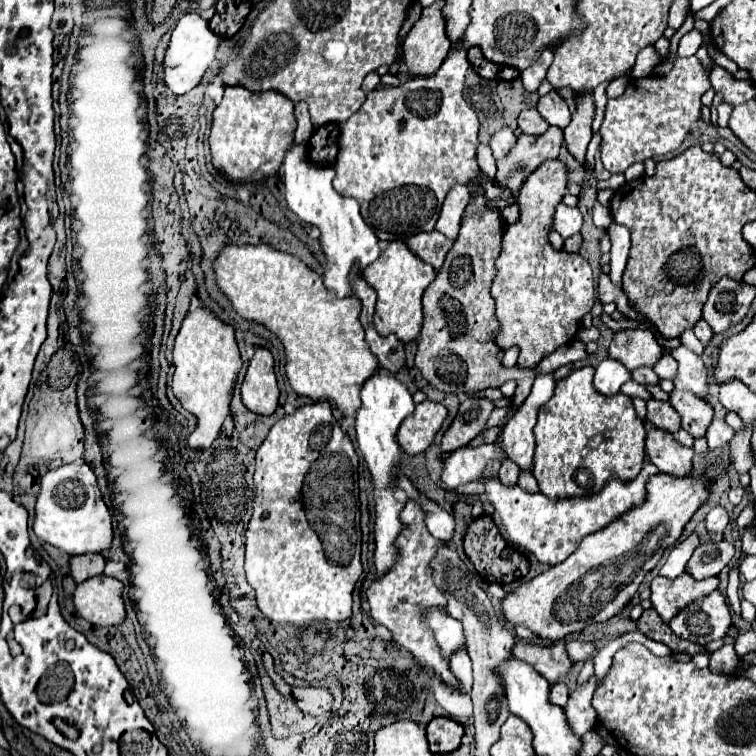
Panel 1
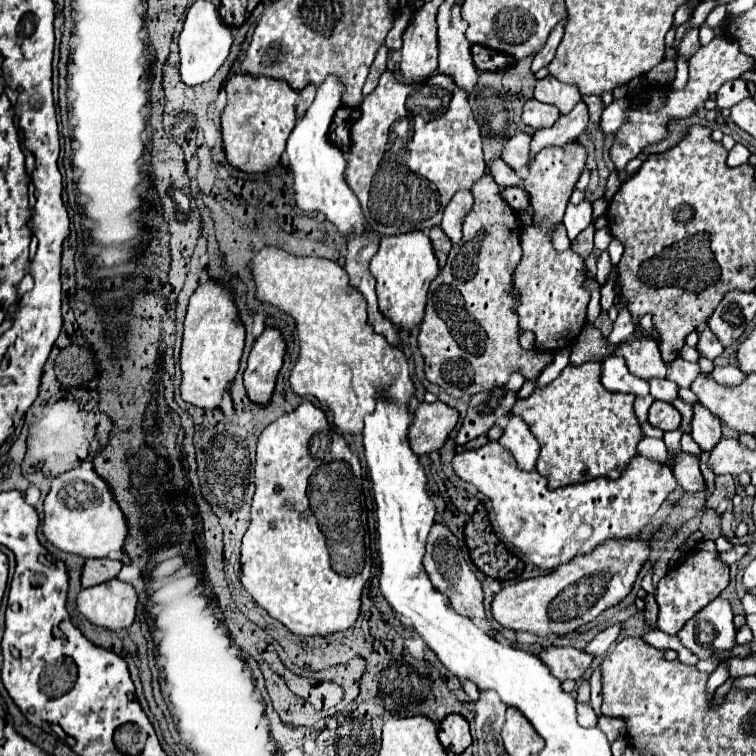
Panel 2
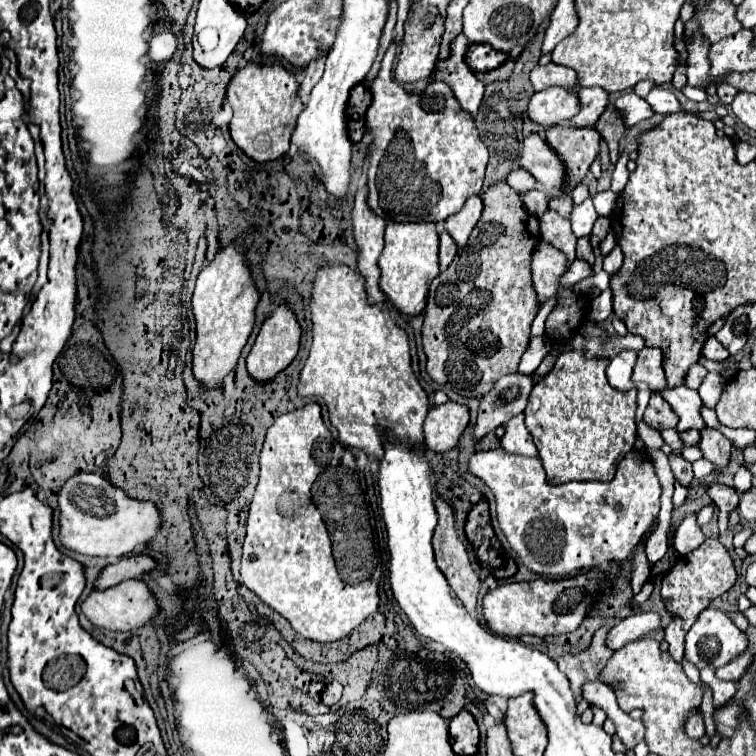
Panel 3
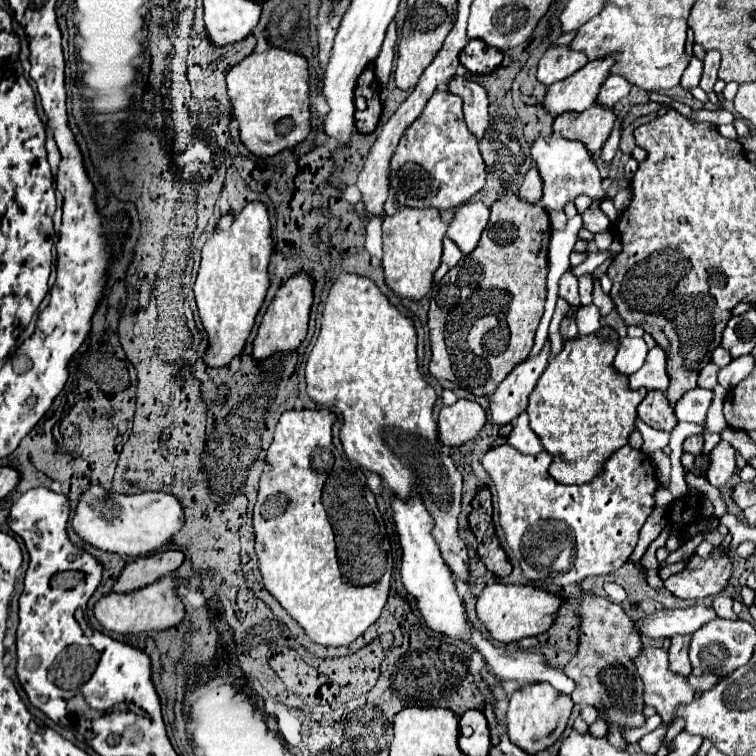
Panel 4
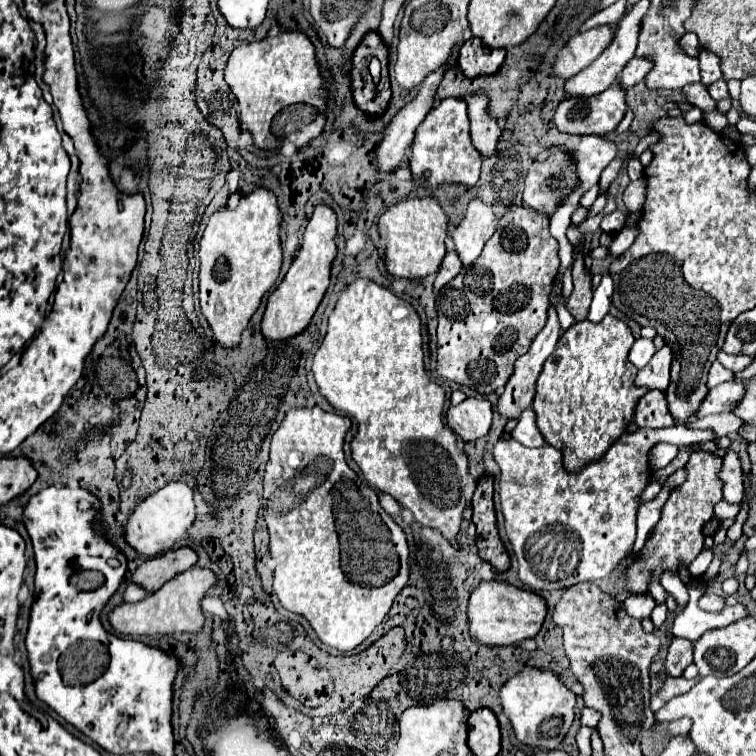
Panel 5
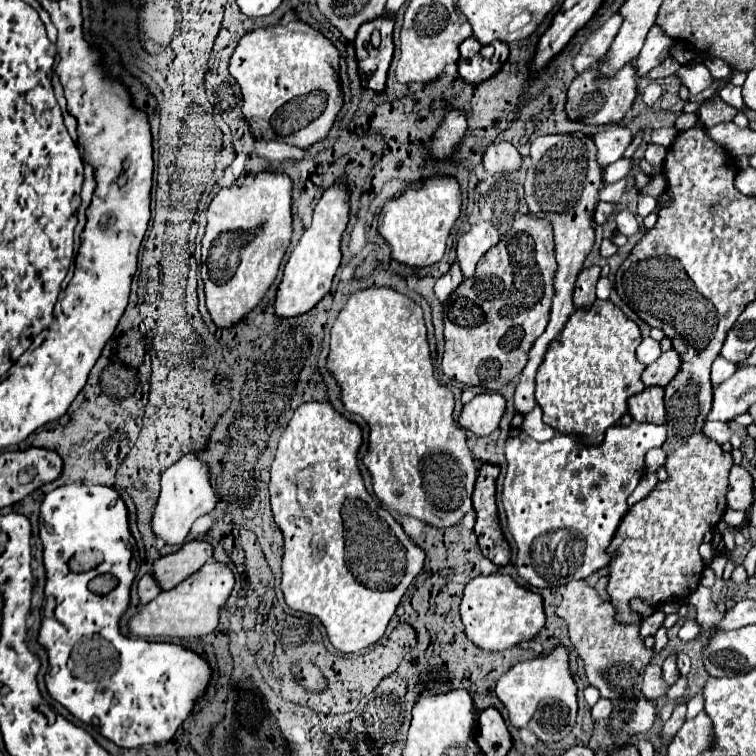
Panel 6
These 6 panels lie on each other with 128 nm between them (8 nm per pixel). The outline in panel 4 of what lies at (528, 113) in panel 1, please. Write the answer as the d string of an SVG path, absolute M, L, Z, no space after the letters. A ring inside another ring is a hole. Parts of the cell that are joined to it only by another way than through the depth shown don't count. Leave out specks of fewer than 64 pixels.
M612 58L592 60L576 74L548 86L546 96L542 100L542 108L554 118L564 112L584 112L594 104L596 92L608 78L608 68L612 64Z

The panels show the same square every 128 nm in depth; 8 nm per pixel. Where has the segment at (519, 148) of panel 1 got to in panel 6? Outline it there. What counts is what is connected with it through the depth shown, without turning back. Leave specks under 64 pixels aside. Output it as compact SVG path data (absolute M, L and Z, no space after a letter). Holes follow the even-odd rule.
M654 26L646 38L646 44L642 48L642 52L636 58L636 76L646 76L654 66L658 66L662 60L668 58L670 46L672 46L672 38L666 36L660 26Z

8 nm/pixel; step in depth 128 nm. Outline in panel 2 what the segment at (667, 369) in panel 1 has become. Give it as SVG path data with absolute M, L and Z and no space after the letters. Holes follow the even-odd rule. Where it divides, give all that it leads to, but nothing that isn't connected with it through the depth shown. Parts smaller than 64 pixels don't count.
M672 360L672 364L668 364L668 374L666 378L676 382L678 386L684 386L684 388L690 388L692 380L698 376L700 368L698 364L694 362L686 362L686 360Z

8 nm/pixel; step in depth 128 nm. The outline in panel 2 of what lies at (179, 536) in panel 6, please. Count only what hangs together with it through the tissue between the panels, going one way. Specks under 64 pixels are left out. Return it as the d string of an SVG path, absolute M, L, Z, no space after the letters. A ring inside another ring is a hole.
M72 468L72 470L68 470L68 472L64 472L52 480L50 492L44 498L42 534L46 536L46 540L50 544L54 544L62 552L78 554L82 558L106 558L106 556L112 558L112 556L122 554L122 546L124 546L124 538L128 534L128 526L126 526L126 520L122 516L120 506L112 498L108 484L90 468L88 470L86 468Z

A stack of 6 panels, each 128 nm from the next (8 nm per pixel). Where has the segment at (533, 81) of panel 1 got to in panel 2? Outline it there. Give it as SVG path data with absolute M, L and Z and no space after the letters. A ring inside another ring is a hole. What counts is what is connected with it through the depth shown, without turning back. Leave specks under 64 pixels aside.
M562 20L562 22L552 30L552 34L550 34L548 42L544 44L544 48L534 56L532 68L530 68L532 74L536 74L540 68L544 68L544 66L548 66L548 64L552 62L552 58L554 58L554 54L556 54L556 48L558 48L562 36L564 36L564 26L566 26L566 20Z

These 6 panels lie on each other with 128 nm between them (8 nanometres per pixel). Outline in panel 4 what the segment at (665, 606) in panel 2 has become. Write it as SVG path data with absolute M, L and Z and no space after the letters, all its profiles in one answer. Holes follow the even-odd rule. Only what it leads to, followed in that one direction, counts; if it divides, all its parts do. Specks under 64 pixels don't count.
M726 535L710 556L692 556L682 572L664 580L664 588L682 600L696 600L724 592L732 576L732 560L726 552L731 540L732 536ZM672 636L670 638L670 648L668 648L668 654L670 654L670 670L676 672L676 674L682 674L682 676L688 676L692 672L692 666L690 666L690 660L688 660L688 648L690 648L690 636Z

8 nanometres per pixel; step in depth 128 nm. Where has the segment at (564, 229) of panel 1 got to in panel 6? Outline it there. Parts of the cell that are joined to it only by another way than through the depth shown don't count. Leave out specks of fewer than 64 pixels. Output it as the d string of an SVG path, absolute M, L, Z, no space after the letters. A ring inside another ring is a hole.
M620 210L614 220L616 220L616 230L624 236L632 236L632 234L640 232L640 222L628 210Z

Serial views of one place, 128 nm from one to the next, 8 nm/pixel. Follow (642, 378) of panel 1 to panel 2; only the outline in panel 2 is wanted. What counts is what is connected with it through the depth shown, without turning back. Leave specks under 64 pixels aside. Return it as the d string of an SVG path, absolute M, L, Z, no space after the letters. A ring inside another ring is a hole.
M662 378L662 380L648 380L650 384L650 394L656 398L656 400L664 400L664 402L672 402L674 398L678 398L676 390L678 386L672 384L670 380Z

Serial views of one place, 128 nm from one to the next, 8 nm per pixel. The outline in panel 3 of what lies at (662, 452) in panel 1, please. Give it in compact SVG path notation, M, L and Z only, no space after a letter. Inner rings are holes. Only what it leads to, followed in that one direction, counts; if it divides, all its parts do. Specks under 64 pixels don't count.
M712 482L706 492L712 498L712 502L718 506L719 530L727 530L730 510L734 510L738 506L738 500L740 500L742 494L738 494L734 488L724 486L724 484L718 484L718 482Z

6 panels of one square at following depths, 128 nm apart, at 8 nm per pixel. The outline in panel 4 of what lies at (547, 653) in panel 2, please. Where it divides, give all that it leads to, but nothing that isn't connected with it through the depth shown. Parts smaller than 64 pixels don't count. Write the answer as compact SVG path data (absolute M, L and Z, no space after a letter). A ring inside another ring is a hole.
M586 594L578 606L582 626L580 626L580 644L574 658L566 664L564 674L576 682L574 692L570 694L574 704L590 704L600 706L608 712L610 732L606 738L612 746L626 750L626 742L620 736L620 728L638 728L644 724L644 702L642 702L642 684L636 678L636 668L632 660L642 650L642 642L638 632L634 630L634 622L624 614L618 604L612 604L606 598Z

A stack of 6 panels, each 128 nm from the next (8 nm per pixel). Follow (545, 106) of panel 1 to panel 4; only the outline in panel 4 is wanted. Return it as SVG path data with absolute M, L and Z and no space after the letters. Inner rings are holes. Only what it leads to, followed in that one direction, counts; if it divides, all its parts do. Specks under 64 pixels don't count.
M560 46L560 48L548 48L542 56L542 60L538 62L538 70L536 70L536 78L544 84L550 86L556 80L564 80L568 76L572 76L574 72L578 72L584 64L588 62L586 54L582 52L574 52L568 46Z

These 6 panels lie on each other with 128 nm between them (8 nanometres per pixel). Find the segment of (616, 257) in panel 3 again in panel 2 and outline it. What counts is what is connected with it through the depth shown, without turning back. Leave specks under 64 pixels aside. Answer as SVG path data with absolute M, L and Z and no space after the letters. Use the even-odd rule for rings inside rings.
M617 266L612 267L612 272L610 274L610 278L604 284L604 286L601 287L600 293L601 293L601 300L600 300L600 306L602 311L608 311L608 309L613 305L614 303L614 278L616 278L617 273Z

